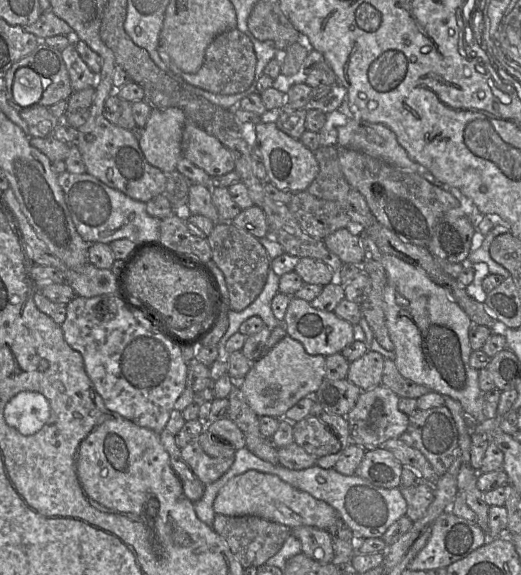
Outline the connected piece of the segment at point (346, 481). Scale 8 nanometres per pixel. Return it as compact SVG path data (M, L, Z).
M244 447L235 451L235 460L232 466L221 478L212 484L205 485L202 498L194 503L197 517L211 527L216 515L213 509L213 503L219 490L232 477L243 474L249 470L275 474L294 488L307 492L314 498L328 503L339 513L340 518L354 532L357 540L382 538L387 529L395 521L406 515L407 503L401 494L401 489L377 487L359 476L345 476L332 468L323 469L318 466L313 466L303 470L291 470L280 464L272 464L262 460Z

